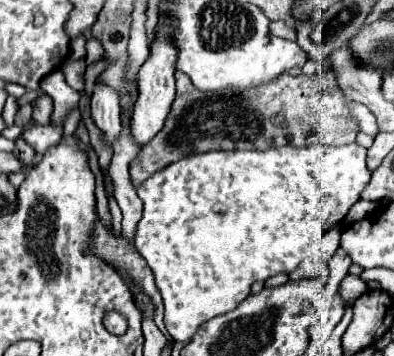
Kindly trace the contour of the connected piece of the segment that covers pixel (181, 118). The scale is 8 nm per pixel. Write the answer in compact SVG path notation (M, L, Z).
M331 68L317 74L281 74L255 88L201 92L183 72L175 72L177 96L163 130L139 150L129 164L131 182L139 188L151 174L171 162L209 150L265 150L285 144L343 146L355 142L359 122L349 114L349 100L341 92L337 72Z

